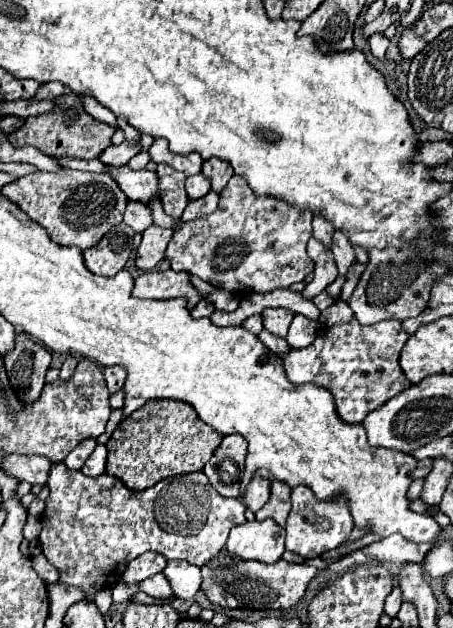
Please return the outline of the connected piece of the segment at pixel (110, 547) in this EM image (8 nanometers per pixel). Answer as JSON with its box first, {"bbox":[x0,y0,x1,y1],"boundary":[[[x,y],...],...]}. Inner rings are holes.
{"bbox":[38,463,246,601],"boundary":[[[56,463],[52,465],[48,487],[50,495],[46,499],[42,533],[38,537],[42,553],[60,569],[60,581],[80,587],[86,593],[86,601],[94,601],[96,591],[116,585],[126,565],[150,549],[162,553],[166,559],[182,559],[202,567],[226,545],[230,529],[246,523],[246,505],[240,499],[220,497],[202,471],[162,479],[144,491],[130,491],[112,475],[104,473],[100,477],[86,477],[82,471],[72,471],[64,463]]]}

